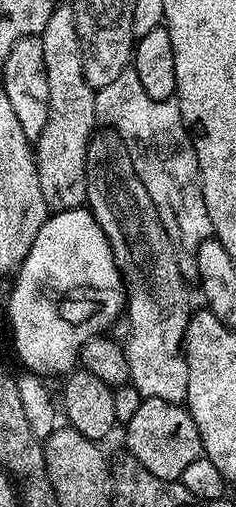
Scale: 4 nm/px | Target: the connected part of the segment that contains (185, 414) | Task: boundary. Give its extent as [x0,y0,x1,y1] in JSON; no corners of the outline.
[124,398,202,481]

